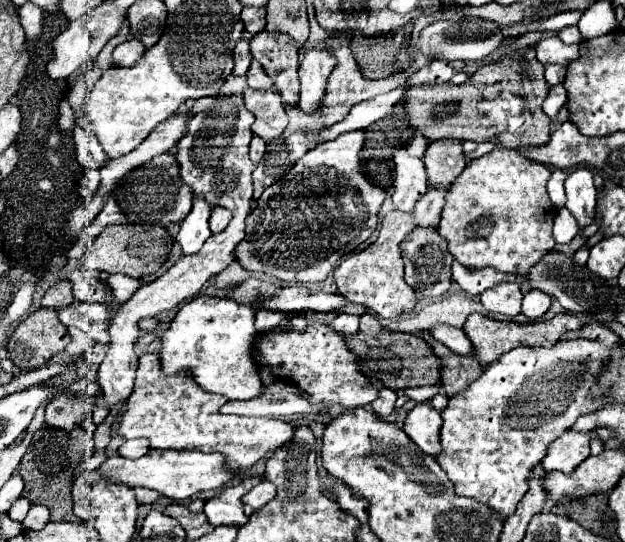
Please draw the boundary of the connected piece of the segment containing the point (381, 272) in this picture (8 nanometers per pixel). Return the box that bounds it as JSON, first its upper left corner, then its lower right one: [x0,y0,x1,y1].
[335,188,445,320]

